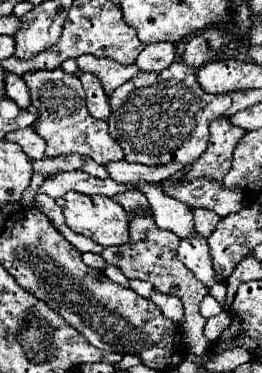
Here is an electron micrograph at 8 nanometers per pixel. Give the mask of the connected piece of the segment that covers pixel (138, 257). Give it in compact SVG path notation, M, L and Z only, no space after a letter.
M139 214L131 220L129 226L129 242L125 246L113 246L103 250L103 258L107 264L115 264L127 278L139 278L145 282L151 282L159 292L165 294L175 294L183 302L183 322L181 322L181 334L186 351L197 356L203 356L209 350L209 340L203 336L206 319L201 316L199 306L203 296L207 294L207 286L199 282L193 272L179 260L177 256L177 246L179 246L179 236L159 230L153 222L151 216Z

